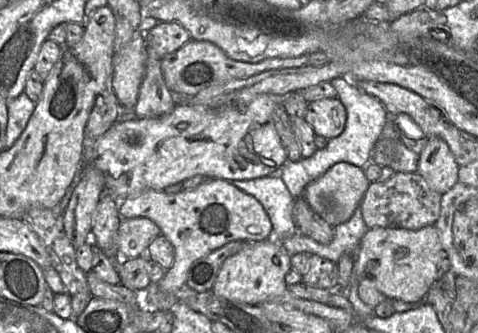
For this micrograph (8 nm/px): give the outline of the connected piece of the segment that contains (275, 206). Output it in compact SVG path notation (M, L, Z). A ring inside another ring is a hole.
M278 175L250 180L225 180L255 197L267 213L273 228L272 238L282 242L297 230L293 220L294 198Z

